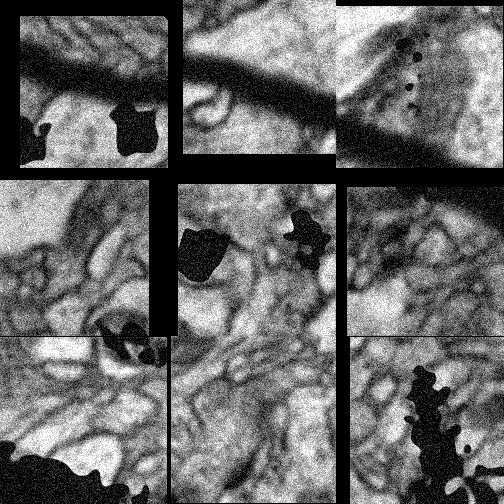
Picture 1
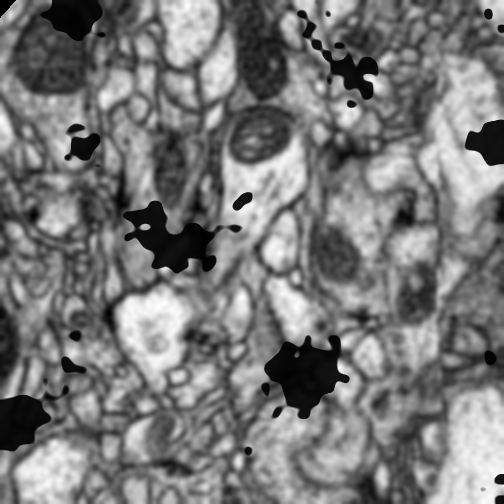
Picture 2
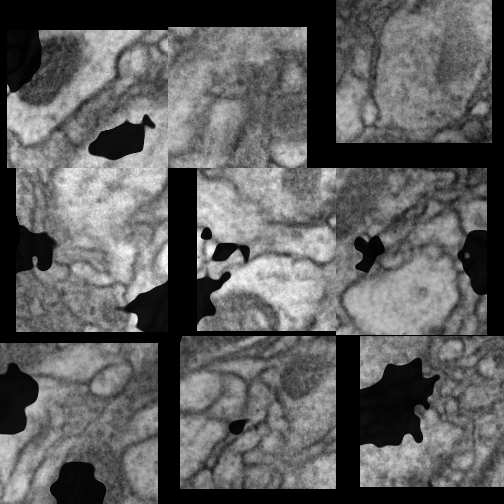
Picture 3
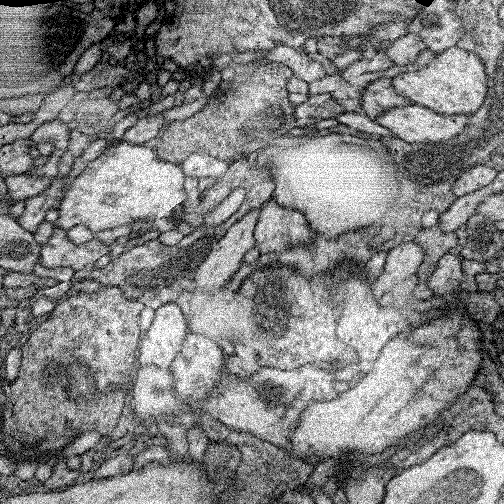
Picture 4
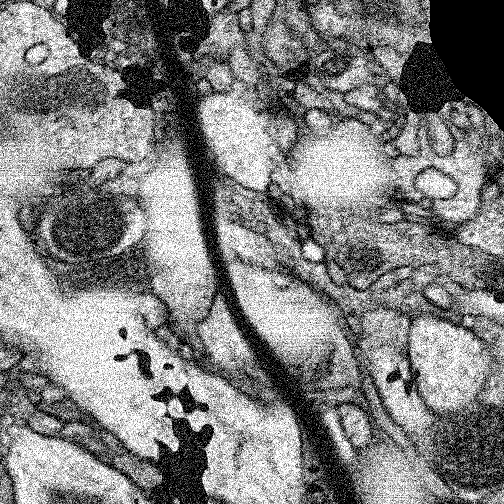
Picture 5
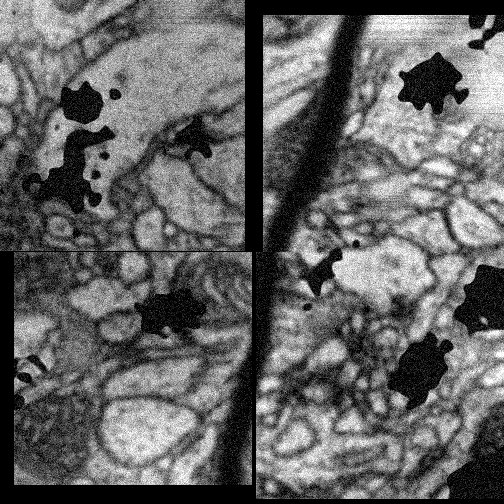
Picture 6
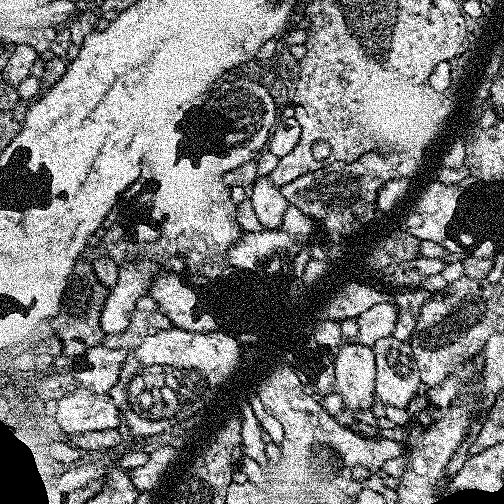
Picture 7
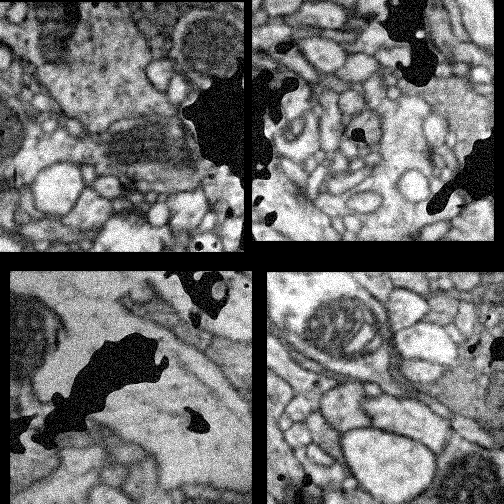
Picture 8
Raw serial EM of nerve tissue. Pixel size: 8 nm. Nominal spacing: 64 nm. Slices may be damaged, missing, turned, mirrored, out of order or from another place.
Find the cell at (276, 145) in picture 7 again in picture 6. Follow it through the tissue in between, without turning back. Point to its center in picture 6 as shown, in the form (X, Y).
(370, 87)

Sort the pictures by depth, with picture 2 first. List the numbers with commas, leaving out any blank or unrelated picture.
2, 4, 3, 6, 5, 8, 1, 7

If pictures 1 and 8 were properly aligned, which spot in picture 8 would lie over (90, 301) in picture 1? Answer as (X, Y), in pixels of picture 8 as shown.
(381, 292)

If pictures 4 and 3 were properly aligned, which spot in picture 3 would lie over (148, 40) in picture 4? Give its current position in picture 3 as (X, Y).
(461, 435)

